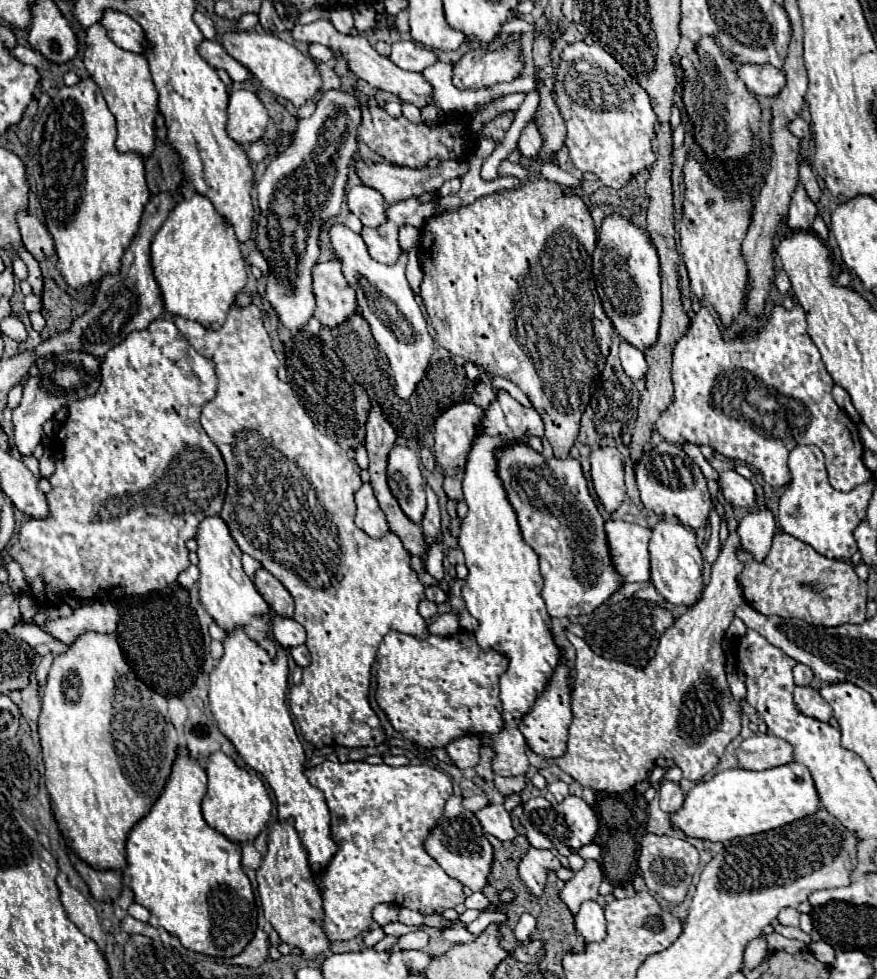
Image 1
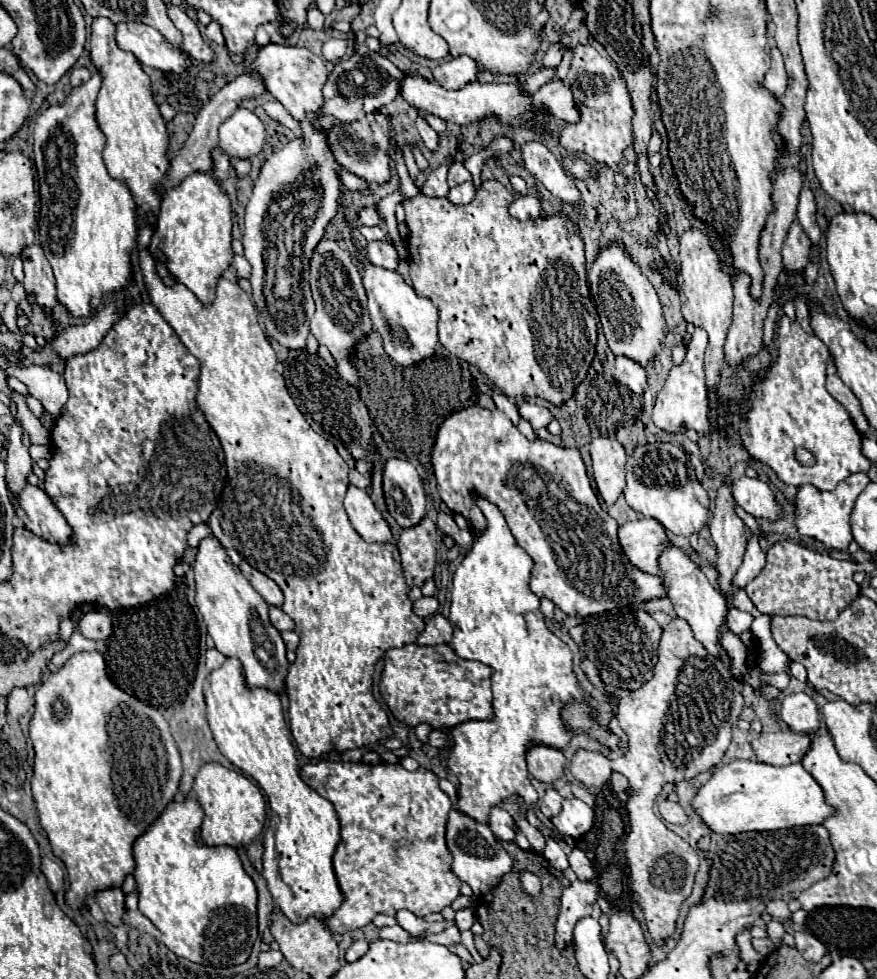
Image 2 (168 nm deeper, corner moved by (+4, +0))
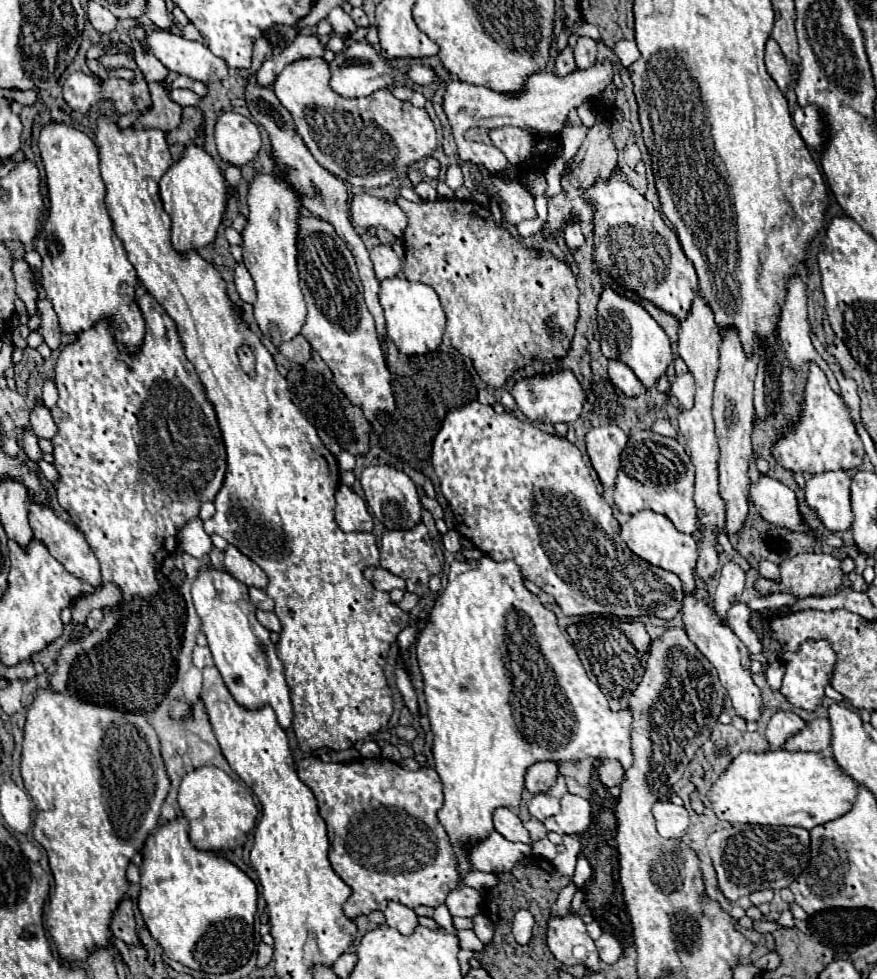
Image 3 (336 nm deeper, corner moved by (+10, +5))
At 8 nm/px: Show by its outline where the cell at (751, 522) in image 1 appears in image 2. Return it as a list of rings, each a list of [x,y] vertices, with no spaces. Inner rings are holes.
[[[760,531],[758,535],[752,533],[752,537],[748,539],[748,549],[746,549],[744,561],[742,561],[740,569],[734,575],[734,585],[746,587],[746,583],[752,581],[762,571],[762,567],[766,563],[766,553],[762,551],[762,545],[760,545],[762,537],[766,537],[764,531]]]

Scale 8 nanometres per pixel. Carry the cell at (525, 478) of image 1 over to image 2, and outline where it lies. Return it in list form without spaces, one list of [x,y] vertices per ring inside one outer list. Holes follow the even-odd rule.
[[[474,405],[452,413],[440,425],[436,443],[432,447],[432,467],[438,483],[436,489],[442,501],[454,513],[468,517],[476,533],[484,531],[486,521],[482,511],[478,511],[478,507],[472,503],[470,491],[476,491],[478,495],[490,499],[502,511],[516,543],[534,561],[530,589],[540,599],[550,599],[566,615],[588,617],[628,603],[648,601],[666,595],[660,577],[642,573],[640,569],[632,567],[624,557],[624,551],[616,537],[618,523],[600,507],[600,501],[590,487],[590,479],[586,475],[586,467],[578,449],[556,447],[544,439],[528,441],[502,411],[490,411]]]

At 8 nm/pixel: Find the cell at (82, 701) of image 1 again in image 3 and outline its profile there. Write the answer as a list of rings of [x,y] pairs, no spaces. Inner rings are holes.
[[[40,688],[24,726],[20,770],[24,786],[34,800],[36,816],[32,836],[46,850],[56,882],[46,926],[60,958],[64,962],[80,962],[86,960],[94,948],[102,948],[110,952],[114,960],[122,960],[112,944],[110,918],[118,902],[126,898],[130,886],[126,868],[144,846],[144,840],[156,830],[160,806],[170,788],[154,728],[142,714],[124,714],[116,708],[96,706],[68,690],[58,694],[50,688]]]

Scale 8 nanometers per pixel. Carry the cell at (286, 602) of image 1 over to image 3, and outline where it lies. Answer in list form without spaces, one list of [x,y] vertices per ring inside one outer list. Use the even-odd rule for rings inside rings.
[[[236,546],[226,548],[224,566],[236,580],[240,580],[246,586],[266,588],[266,584],[268,584],[268,576],[264,574],[264,570],[250,558],[246,558]]]

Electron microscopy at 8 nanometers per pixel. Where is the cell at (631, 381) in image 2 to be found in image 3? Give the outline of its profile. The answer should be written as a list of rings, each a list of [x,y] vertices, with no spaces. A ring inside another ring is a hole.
[[[610,360],[610,364],[608,364],[608,376],[610,376],[612,384],[618,390],[622,390],[626,396],[644,394],[642,382],[636,378],[636,374],[626,364],[622,364],[618,360]]]

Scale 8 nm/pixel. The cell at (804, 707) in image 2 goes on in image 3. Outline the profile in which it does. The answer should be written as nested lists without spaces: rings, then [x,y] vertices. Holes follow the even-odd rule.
[[[778,710],[772,714],[768,726],[766,726],[766,740],[770,744],[770,750],[778,750],[786,744],[790,736],[794,736],[798,730],[802,730],[804,720],[790,712],[790,710]]]

